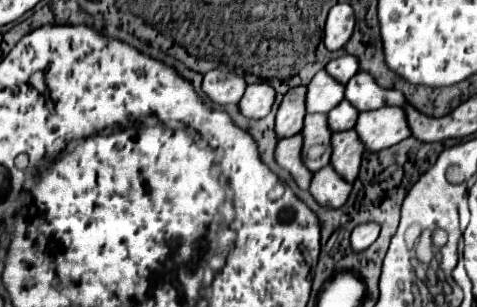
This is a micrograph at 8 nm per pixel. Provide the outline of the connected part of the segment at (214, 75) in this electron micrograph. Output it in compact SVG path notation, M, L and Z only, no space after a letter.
M208 71L204 75L202 91L216 103L220 105L230 105L238 103L246 91L246 79L242 75L236 75L232 71Z

